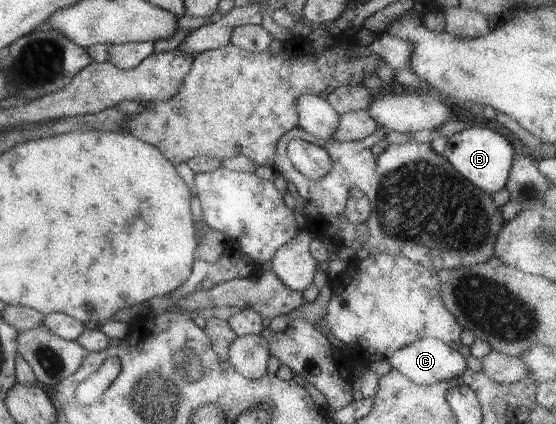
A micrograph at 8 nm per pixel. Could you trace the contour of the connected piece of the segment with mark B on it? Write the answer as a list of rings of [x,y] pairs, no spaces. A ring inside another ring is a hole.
[[[466,126],[462,131],[446,138],[442,156],[474,187],[492,195],[505,186],[511,168],[512,155],[512,146],[498,132],[492,132],[482,126]]]

